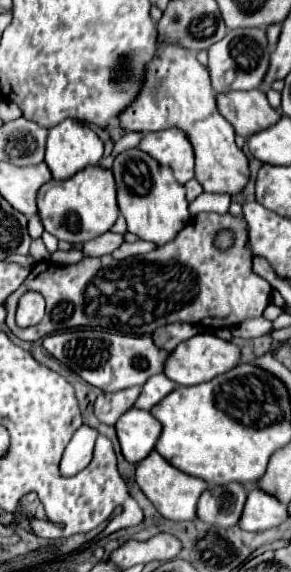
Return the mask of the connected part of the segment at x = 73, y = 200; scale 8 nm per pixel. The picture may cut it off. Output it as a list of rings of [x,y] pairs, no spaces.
[[[95,164],[87,166],[67,180],[49,180],[37,192],[37,214],[43,228],[57,240],[71,244],[83,244],[105,234],[117,220],[117,198],[115,180],[111,170]]]

